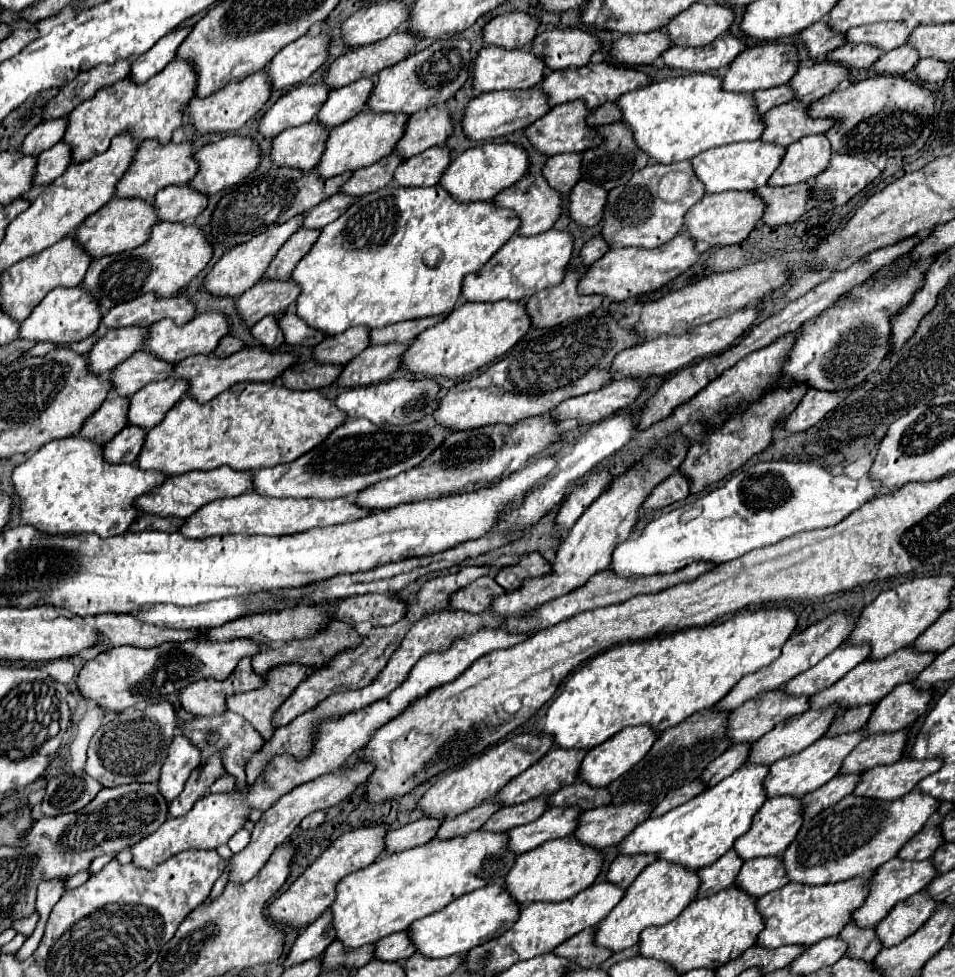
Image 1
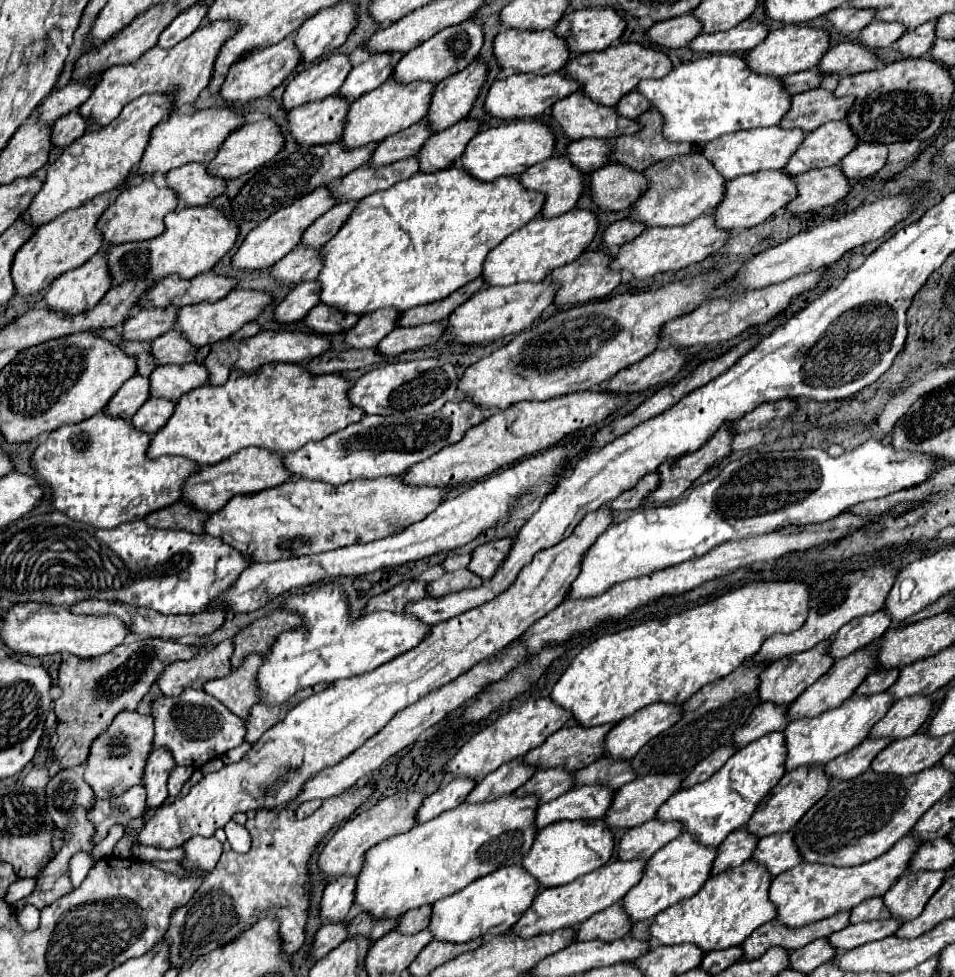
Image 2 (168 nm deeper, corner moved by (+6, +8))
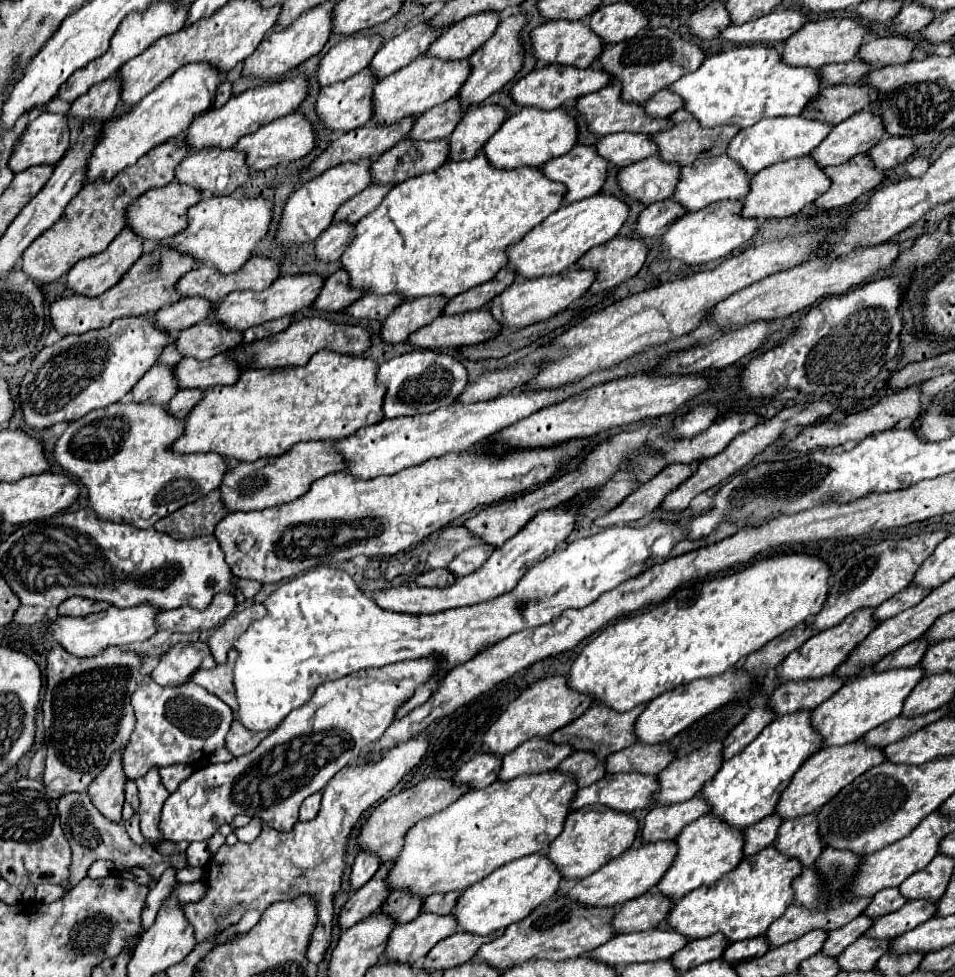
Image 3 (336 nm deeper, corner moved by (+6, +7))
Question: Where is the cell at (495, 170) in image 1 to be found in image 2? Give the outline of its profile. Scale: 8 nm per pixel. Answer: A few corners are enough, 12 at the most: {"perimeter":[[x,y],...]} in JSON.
{"perimeter":[[540,121],[480,131],[462,167],[480,181],[522,175],[554,153]]}

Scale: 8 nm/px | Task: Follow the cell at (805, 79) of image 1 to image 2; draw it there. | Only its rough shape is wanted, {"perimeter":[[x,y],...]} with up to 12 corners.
{"perimeter":[[840,43],[820,71],[854,75],[872,71],[880,55],[860,43]]}

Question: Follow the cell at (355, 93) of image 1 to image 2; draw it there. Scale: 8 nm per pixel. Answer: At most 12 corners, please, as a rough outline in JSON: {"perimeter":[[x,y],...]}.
{"perimeter":[[372,53],[338,93],[348,101],[380,87],[404,53]]}

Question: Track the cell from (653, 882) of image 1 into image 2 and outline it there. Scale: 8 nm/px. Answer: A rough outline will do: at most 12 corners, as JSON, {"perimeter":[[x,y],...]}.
{"perimeter":[[688,833],[652,855],[622,901],[652,919],[706,883],[716,849]]}

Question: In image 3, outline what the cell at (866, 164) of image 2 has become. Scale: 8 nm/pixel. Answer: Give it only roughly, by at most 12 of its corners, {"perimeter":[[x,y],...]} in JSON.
{"perimeter":[[884,136],[868,158],[892,170],[914,152],[910,138]]}

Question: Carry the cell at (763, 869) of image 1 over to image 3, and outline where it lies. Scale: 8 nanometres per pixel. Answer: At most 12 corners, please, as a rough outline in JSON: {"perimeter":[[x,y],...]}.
{"perimeter":[[816,814],[782,822],[772,846],[812,866],[822,852]]}

